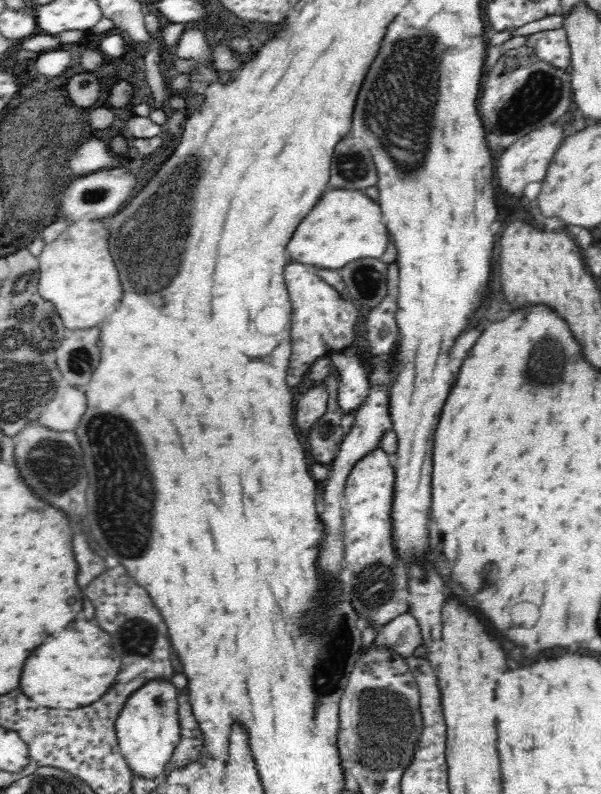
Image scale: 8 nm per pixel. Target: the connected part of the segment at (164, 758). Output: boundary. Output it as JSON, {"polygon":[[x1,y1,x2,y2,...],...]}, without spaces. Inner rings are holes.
{"polygon":[[146,680,136,692,130,694,126,706,122,708,118,720,116,720,116,734,121,750,123,751,124,758,130,763,131,769,136,774,147,775,152,778,154,774,160,774,164,770,164,766,168,762,168,758,172,756,172,752,178,742,180,742,180,727,179,727,179,691,170,680]]}

